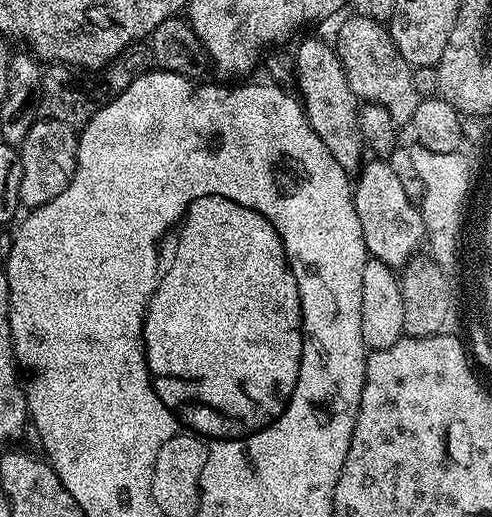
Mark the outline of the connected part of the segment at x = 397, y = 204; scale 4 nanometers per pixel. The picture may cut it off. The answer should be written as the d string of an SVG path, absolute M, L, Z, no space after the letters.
M367 160L361 166L354 183L355 212L362 225L363 241L369 256L393 269L400 269L421 250L419 247L425 242L427 231L424 219L419 206L410 201L399 175L386 163L388 161L372 160L376 161Z

